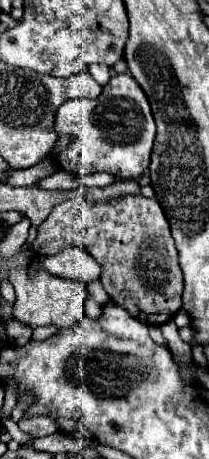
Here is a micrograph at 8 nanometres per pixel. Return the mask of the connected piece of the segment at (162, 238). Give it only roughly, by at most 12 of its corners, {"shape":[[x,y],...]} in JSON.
{"shape":[[156,198],[66,200],[32,250],[74,244],[140,322],[182,308],[182,270]]}

